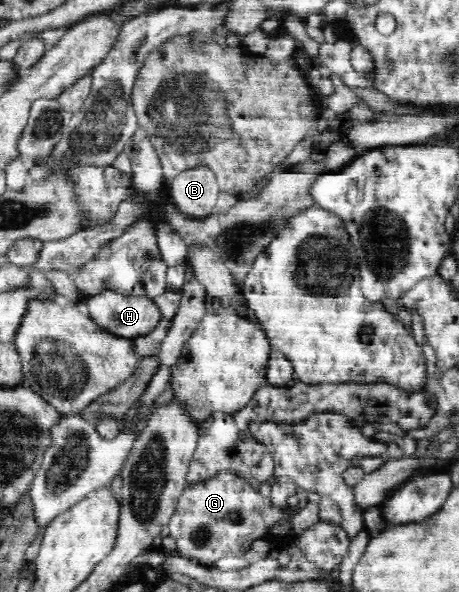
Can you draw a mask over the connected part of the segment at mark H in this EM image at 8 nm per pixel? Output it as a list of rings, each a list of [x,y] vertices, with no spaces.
[[[105,290],[85,297],[80,306],[84,310],[84,315],[97,324],[101,330],[108,332],[110,335],[126,339],[136,339],[149,334],[162,317],[152,299],[127,295],[114,290]]]

